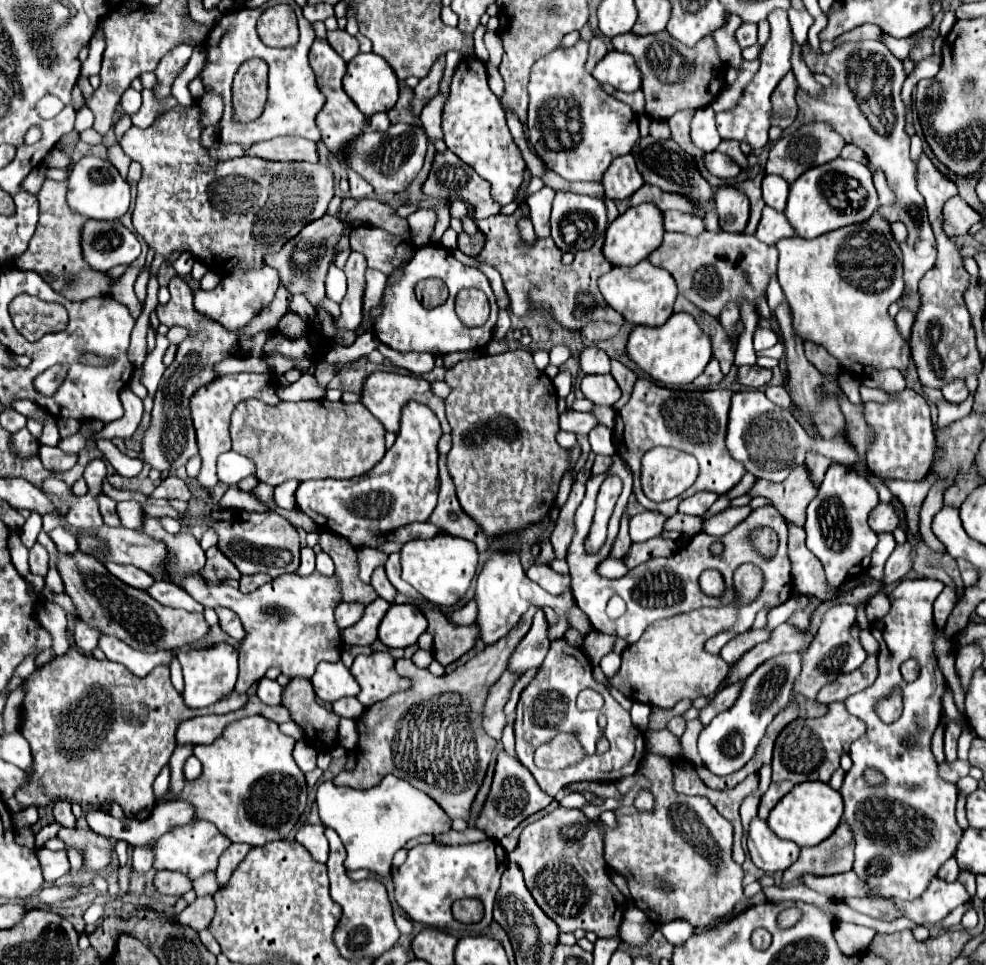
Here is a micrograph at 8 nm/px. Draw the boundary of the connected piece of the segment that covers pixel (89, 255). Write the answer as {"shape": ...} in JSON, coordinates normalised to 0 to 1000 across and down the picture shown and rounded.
{"shape":[[[87,227],[81,254],[89,277],[101,283],[118,275],[132,275],[142,264],[140,248],[122,229]]]}

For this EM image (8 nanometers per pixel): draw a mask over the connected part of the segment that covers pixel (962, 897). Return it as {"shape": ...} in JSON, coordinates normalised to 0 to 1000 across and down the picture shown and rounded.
{"shape":[[[947,909],[941,921],[931,932],[927,934],[907,932],[907,938],[917,946],[917,950],[935,959],[935,956],[949,956],[957,952],[966,942],[970,942],[980,934],[984,934],[984,927],[980,925],[976,915],[972,913],[961,915]]]}

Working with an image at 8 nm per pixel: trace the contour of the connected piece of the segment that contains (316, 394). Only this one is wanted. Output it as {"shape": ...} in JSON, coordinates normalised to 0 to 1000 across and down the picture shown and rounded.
{"shape":[[[306,389],[300,397],[292,401],[282,401],[282,411],[286,416],[306,416],[306,413],[327,413],[329,403],[323,401],[318,389]]]}

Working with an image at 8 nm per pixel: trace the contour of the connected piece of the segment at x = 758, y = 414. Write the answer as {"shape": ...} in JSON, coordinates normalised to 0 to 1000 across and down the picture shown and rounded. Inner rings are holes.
{"shape":[[[771,403],[744,407],[738,434],[736,461],[742,474],[751,478],[759,490],[765,490],[767,494],[775,494],[781,498],[795,498],[805,482],[815,480],[817,469],[830,469],[856,482],[874,478],[870,469],[866,469],[864,461],[856,459],[856,449],[846,453],[846,457],[824,455],[815,447],[815,442],[805,434],[801,424],[793,424],[791,420],[783,418]]]}

